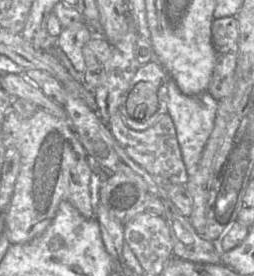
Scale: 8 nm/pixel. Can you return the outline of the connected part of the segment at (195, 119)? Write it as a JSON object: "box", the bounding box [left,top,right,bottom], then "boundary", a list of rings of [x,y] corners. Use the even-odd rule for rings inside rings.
{"box":[168,76,218,177],"boundary":[[[169,76],[168,83],[168,114],[173,120],[176,135],[180,146],[182,159],[189,177],[193,176],[198,168],[204,147],[214,128],[214,121],[218,107],[218,100],[209,93],[189,96],[183,94],[176,82]]]}

